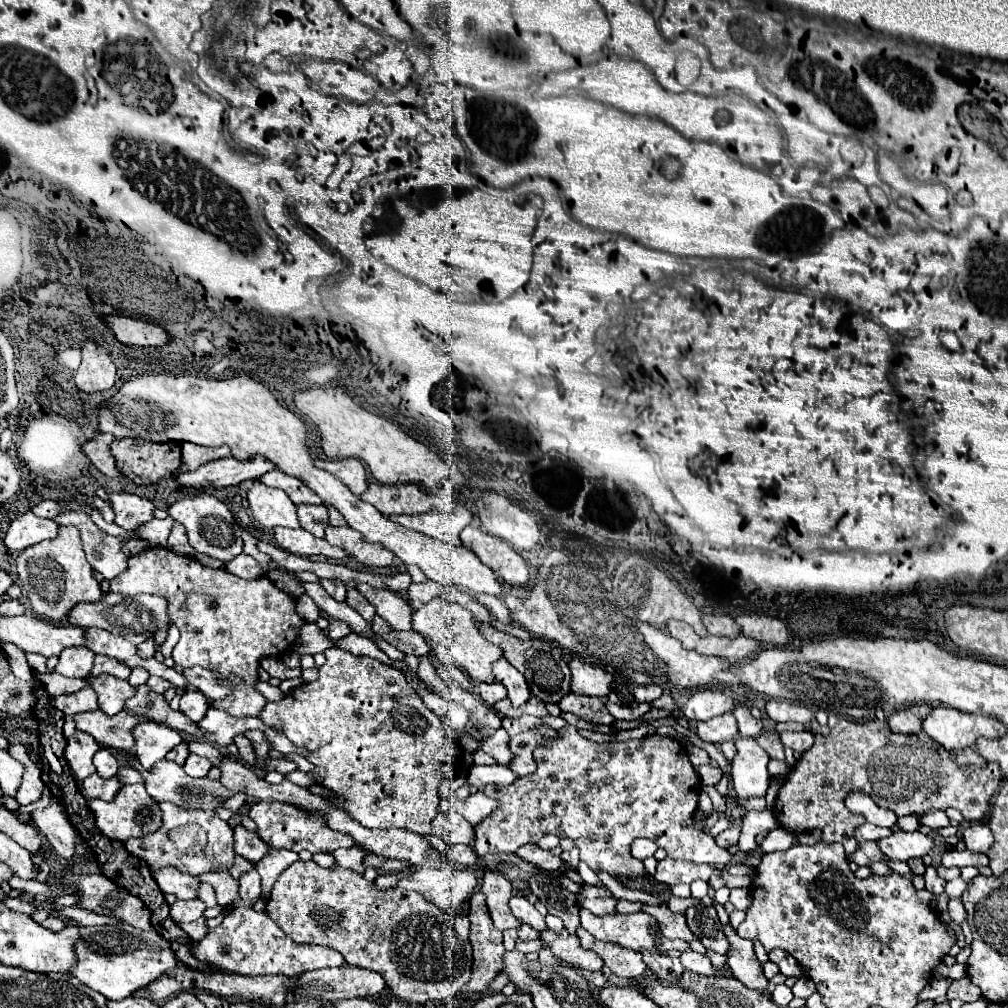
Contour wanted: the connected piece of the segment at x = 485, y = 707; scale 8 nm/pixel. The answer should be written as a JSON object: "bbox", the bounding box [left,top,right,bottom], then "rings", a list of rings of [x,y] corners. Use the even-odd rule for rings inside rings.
{"bbox":[450,687,500,743],"rings":[[[452,687],[450,693],[454,695],[454,701],[458,701],[468,711],[466,731],[478,743],[482,743],[496,729],[500,729],[500,715],[492,705],[484,703],[478,695],[474,695],[474,693],[470,693],[470,691],[462,689],[462,687]]]}

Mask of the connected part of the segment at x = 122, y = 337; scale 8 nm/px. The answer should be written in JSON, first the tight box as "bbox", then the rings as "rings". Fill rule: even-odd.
{"bbox":[104,315,170,347],"rings":[[[110,315],[104,319],[114,329],[116,339],[124,345],[144,345],[146,347],[146,345],[168,345],[170,343],[170,335],[154,323],[136,321],[136,319],[122,317],[122,315]]]}

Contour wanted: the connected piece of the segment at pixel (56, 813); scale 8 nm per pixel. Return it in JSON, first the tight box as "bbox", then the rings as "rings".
{"bbox":[30,795,78,859],"rings":[[[50,795],[50,805],[44,809],[34,809],[30,817],[32,823],[54,847],[60,859],[70,859],[74,855],[74,845],[78,843],[78,835],[74,827],[68,823],[64,807],[58,803],[58,799]]]}

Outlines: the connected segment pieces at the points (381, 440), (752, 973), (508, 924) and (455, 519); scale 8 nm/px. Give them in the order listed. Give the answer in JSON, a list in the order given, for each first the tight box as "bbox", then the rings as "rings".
[{"bbox":[294,387,464,493],"rings":[[[310,387],[298,391],[294,393],[294,405],[302,415],[306,415],[316,425],[320,435],[320,447],[326,457],[330,459],[356,457],[370,469],[372,477],[380,483],[418,483],[426,491],[434,491],[434,485],[450,481],[456,493],[464,485],[464,477],[454,465],[444,463],[426,445],[418,443],[384,417],[378,417],[354,405],[352,399],[338,387],[326,389]]]},{"bbox":[722,925,768,991],"rings":[[[722,925],[722,931],[730,943],[730,951],[726,957],[728,957],[728,967],[734,973],[734,977],[742,981],[746,987],[756,987],[758,991],[764,991],[768,987],[768,979],[764,977],[762,965],[754,955],[752,941],[738,937],[732,925]]]},{"bbox":[480,871,522,931],"rings":[[[486,871],[480,891],[486,895],[486,907],[494,921],[494,927],[500,931],[518,929],[522,923],[510,915],[508,899],[512,897],[512,885],[506,877],[496,871]]]},{"bbox":[390,509,472,545],"rings":[[[468,509],[456,513],[420,513],[420,515],[390,515],[390,519],[402,527],[440,539],[450,545],[462,545],[460,533],[472,521]]]}]

